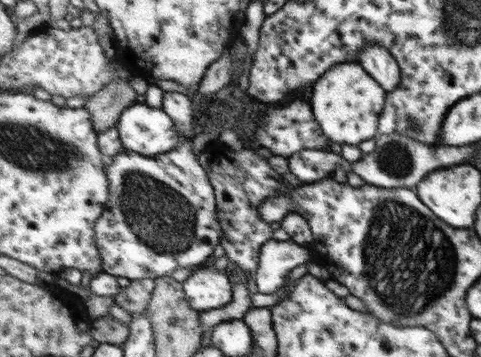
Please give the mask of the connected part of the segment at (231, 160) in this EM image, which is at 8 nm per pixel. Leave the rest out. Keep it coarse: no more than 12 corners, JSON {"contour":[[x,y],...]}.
{"contour":[[253,149],[199,154],[228,261],[255,274],[273,240],[260,206],[293,188]]}

